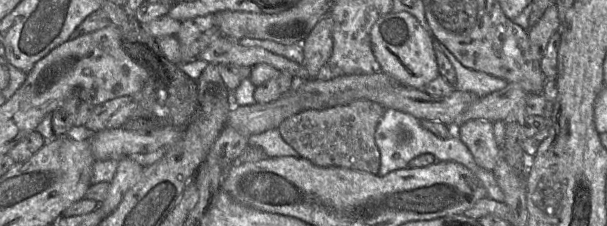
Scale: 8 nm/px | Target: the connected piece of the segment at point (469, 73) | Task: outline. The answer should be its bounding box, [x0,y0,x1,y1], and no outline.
[425,29,508,97]

